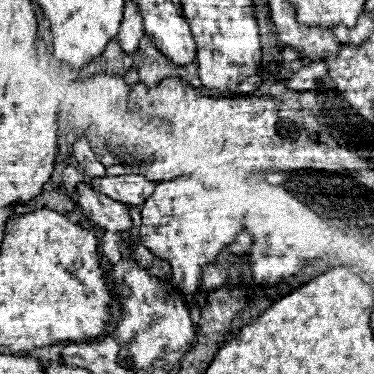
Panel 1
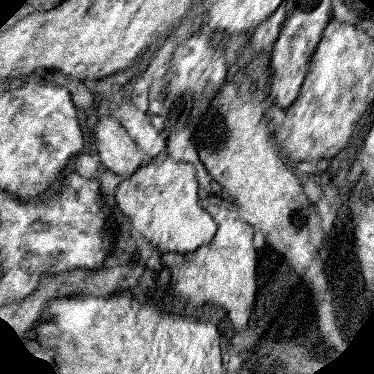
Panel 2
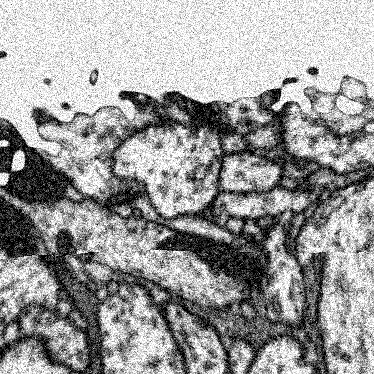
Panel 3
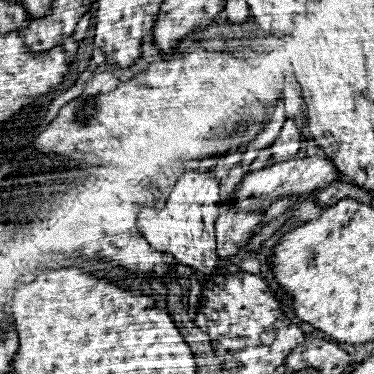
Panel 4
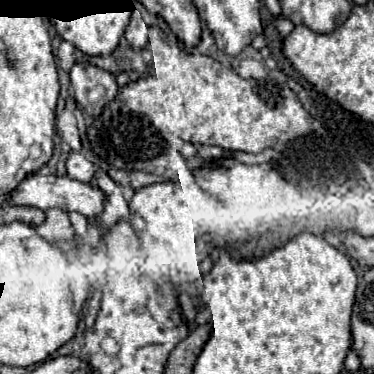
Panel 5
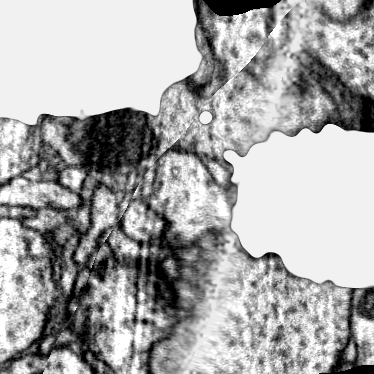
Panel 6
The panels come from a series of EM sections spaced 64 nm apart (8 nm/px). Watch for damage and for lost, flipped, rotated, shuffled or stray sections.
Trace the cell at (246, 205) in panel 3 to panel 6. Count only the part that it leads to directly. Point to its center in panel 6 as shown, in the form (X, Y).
(20, 193)

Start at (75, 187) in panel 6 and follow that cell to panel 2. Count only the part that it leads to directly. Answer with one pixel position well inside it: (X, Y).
(161, 63)

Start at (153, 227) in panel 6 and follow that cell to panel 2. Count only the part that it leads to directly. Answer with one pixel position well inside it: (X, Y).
(119, 154)

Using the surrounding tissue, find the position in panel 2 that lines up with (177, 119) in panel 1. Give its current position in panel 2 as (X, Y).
(237, 139)

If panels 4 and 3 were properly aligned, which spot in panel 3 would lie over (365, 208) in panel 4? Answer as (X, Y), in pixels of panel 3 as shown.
(365, 167)

